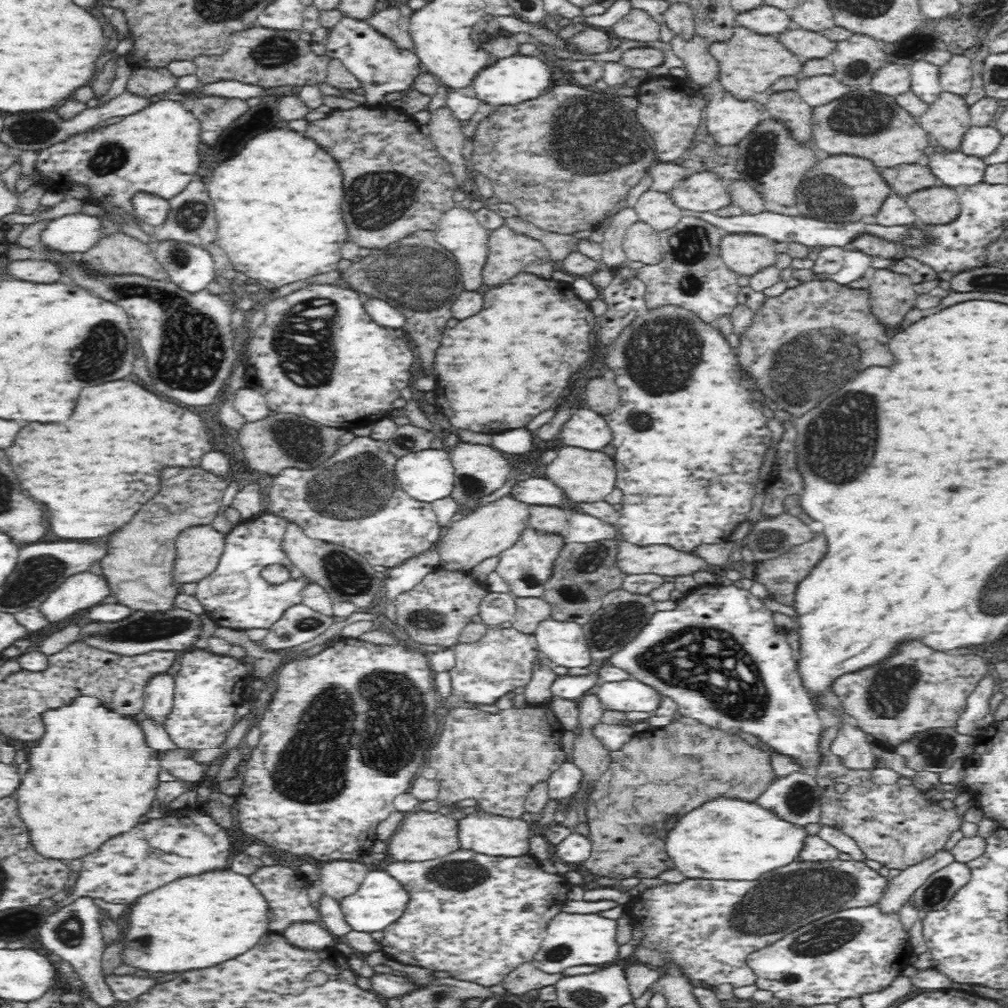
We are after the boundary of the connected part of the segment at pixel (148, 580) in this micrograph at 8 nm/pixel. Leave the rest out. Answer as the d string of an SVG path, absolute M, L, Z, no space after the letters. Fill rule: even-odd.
M168 468L164 472L164 484L160 496L154 496L126 526L120 528L114 536L107 537L110 542L110 552L100 561L100 568L104 574L103 578L108 585L109 600L119 605L128 607L135 611L155 615L158 613L167 614L176 609L175 596L178 594L175 581L172 580L174 572L174 540L180 532L184 532L190 526L210 525L218 516L218 510L222 504L224 490L229 484L229 479L221 479L201 468L192 470L180 470L180 468Z

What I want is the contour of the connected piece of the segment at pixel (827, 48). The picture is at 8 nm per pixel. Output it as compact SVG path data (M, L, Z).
M798 27L798 30L787 30L780 35L780 42L796 56L802 56L806 60L826 59L834 52L837 43L832 42L814 31Z

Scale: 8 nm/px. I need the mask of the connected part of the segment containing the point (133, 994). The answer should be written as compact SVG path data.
M114 973L108 974L108 976L102 974L102 983L104 983L104 987L108 987L108 991L112 993L116 1002L118 1000L120 1002L136 1000L160 984L156 978L144 977L144 973L122 976Z

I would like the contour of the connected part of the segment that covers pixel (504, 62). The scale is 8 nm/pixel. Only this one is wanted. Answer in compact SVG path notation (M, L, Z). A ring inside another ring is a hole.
M510 56L500 59L497 63L487 67L476 78L473 86L480 102L492 104L495 107L514 106L520 103L538 99L548 88L554 86L551 62L542 61L534 56Z

